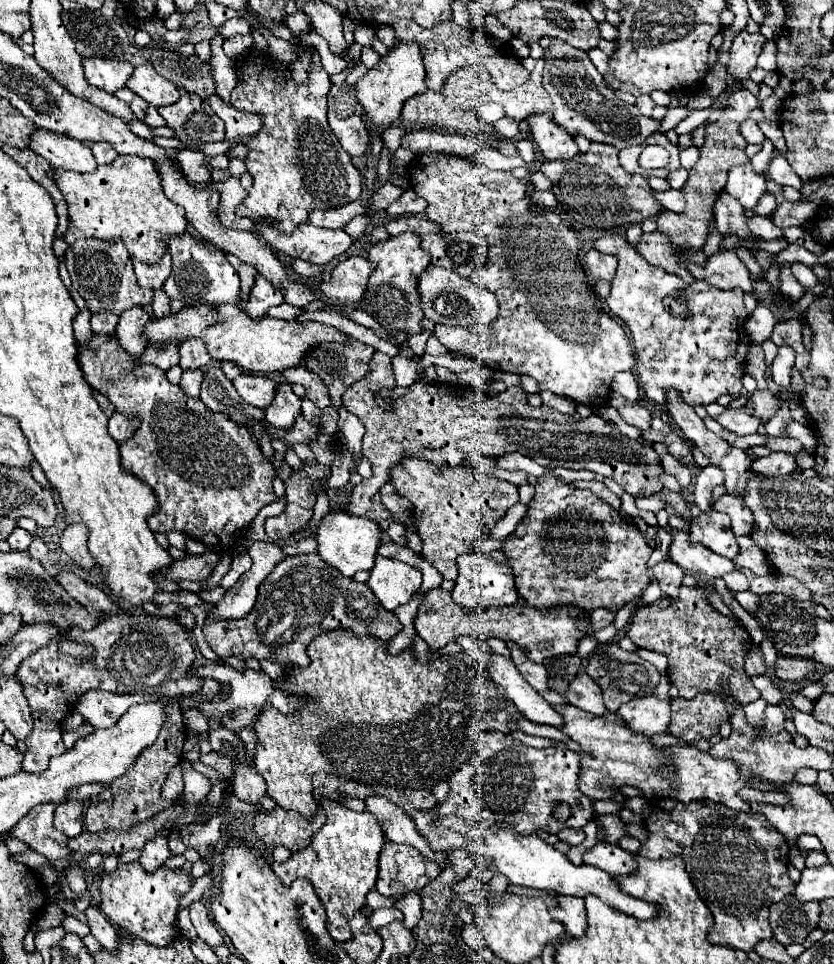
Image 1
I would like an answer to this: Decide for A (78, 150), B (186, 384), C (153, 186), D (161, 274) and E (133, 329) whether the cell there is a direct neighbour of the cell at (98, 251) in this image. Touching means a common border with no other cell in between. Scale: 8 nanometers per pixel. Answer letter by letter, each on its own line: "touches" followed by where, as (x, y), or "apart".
A: apart
B: apart
C: touches (106, 242)
D: touches (136, 281)
E: touches (129, 308)

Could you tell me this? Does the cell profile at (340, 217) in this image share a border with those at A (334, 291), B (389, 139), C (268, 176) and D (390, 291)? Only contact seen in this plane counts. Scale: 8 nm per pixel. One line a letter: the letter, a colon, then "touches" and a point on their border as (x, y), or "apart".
A: apart
B: apart
C: touches (331, 208)
D: apart

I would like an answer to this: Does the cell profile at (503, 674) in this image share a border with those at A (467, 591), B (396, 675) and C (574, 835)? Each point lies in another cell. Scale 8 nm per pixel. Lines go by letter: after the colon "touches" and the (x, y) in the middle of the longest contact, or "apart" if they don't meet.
A: apart
B: touches (503, 691)
C: apart

